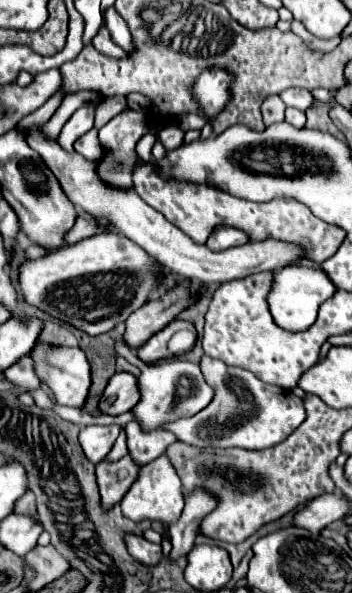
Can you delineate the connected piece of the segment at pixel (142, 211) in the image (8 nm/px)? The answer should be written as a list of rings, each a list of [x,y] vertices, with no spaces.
[[[32,127],[26,131],[28,145],[40,153],[44,163],[52,169],[52,173],[58,177],[64,193],[74,201],[76,207],[82,207],[86,213],[96,215],[100,219],[106,219],[114,225],[114,229],[134,243],[138,243],[150,257],[160,261],[164,267],[172,269],[172,273],[180,273],[180,277],[188,277],[192,281],[218,281],[226,283],[232,279],[242,279],[252,273],[260,271],[276,271],[286,267],[290,261],[302,257],[302,249],[290,243],[282,243],[276,239],[266,239],[258,243],[246,243],[240,247],[232,247],[220,253],[210,251],[206,245],[194,243],[188,235],[184,235],[176,225],[166,221],[156,209],[152,209],[148,203],[144,203],[134,191],[120,191],[104,185],[96,177],[96,163],[80,157],[78,153],[66,153],[54,139],[48,139],[40,133],[40,127]]]

